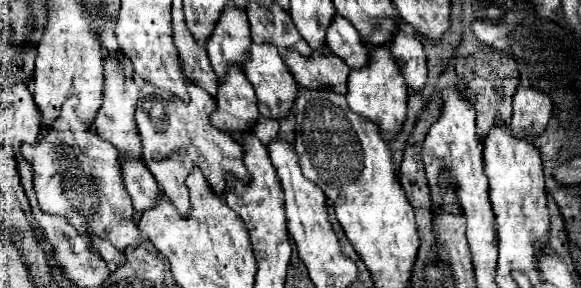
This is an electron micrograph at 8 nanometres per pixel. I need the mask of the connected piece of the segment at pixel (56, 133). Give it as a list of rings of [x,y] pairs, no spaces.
[[[70,96],[52,126],[42,128],[34,144],[22,144],[22,156],[34,168],[34,190],[40,208],[42,212],[66,218],[84,236],[86,232],[94,232],[118,250],[140,246],[144,238],[136,228],[136,214],[124,186],[120,154],[76,116],[76,106],[76,96]]]

